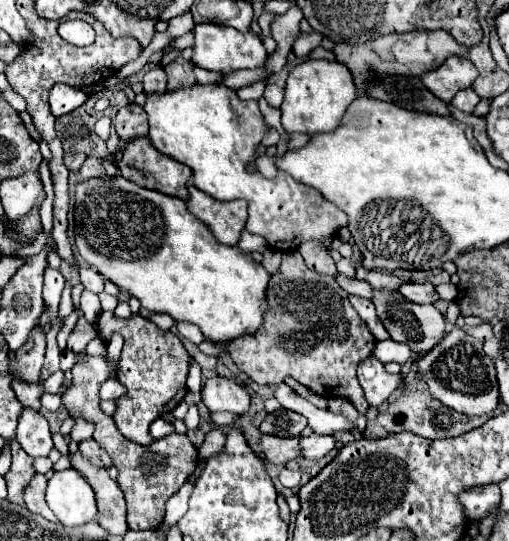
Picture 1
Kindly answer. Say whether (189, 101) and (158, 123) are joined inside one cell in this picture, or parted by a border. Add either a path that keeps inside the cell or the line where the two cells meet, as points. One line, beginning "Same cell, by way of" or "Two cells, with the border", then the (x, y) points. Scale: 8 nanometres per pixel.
Same cell, by way of (175, 115)

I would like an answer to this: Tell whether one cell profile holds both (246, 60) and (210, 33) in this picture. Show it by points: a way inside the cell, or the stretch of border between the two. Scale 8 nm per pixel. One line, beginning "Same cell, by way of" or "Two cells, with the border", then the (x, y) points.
Same cell, by way of (233, 52)

